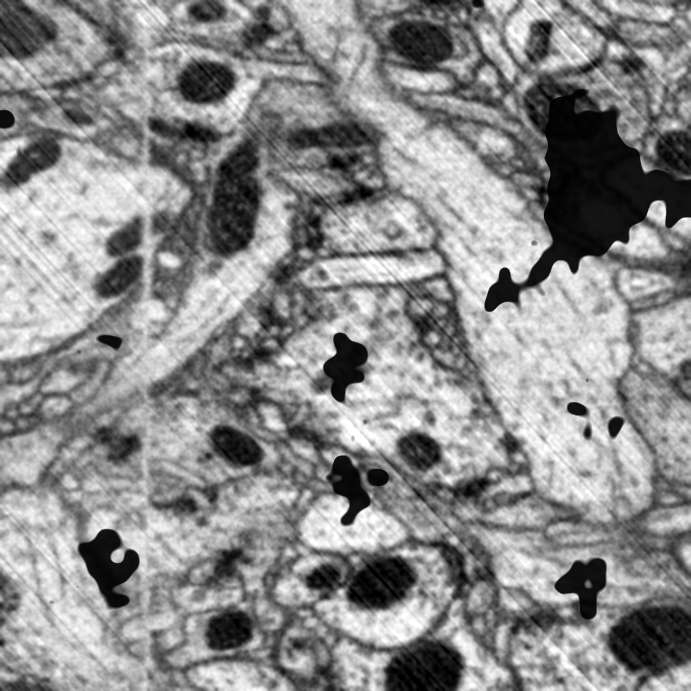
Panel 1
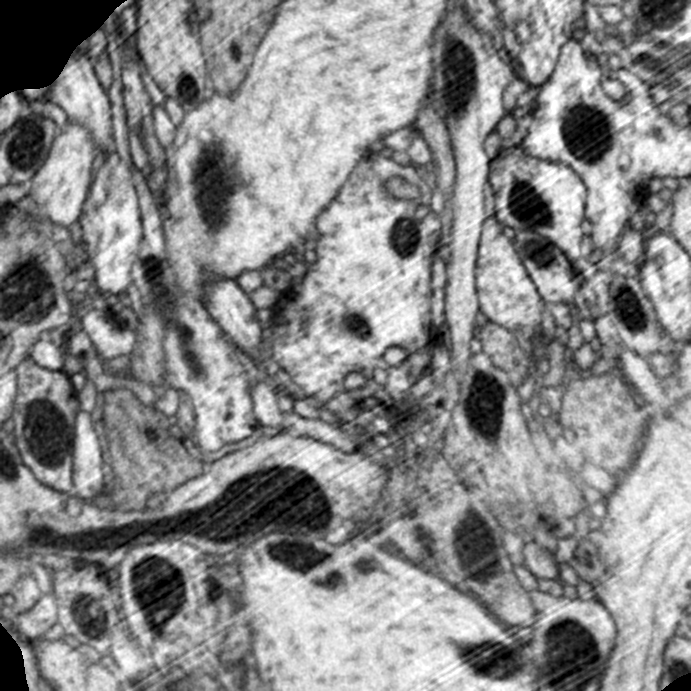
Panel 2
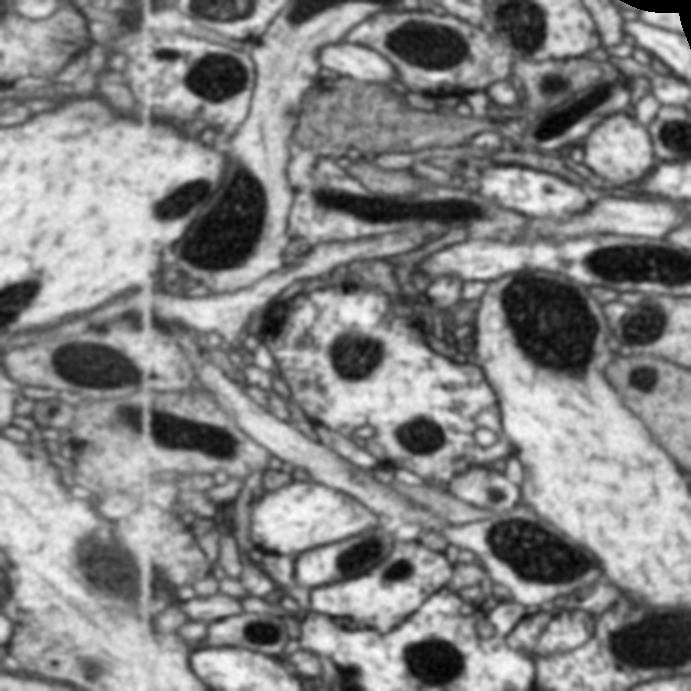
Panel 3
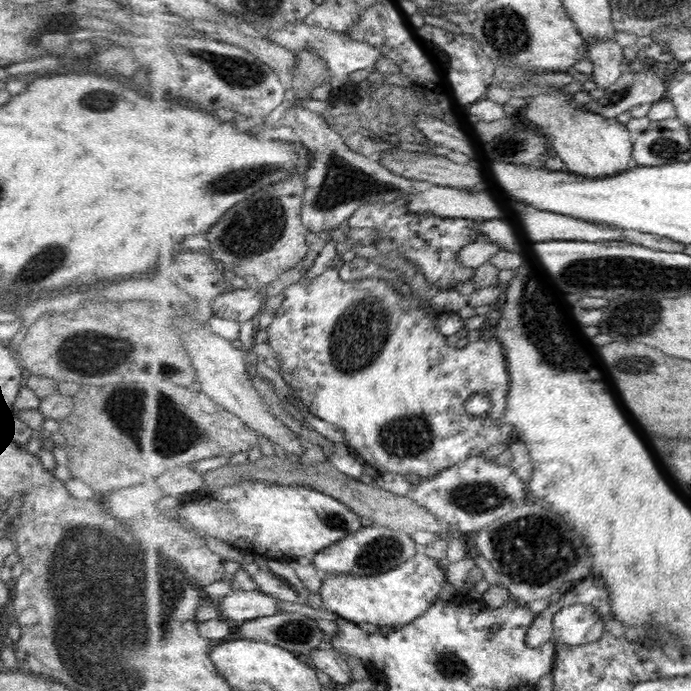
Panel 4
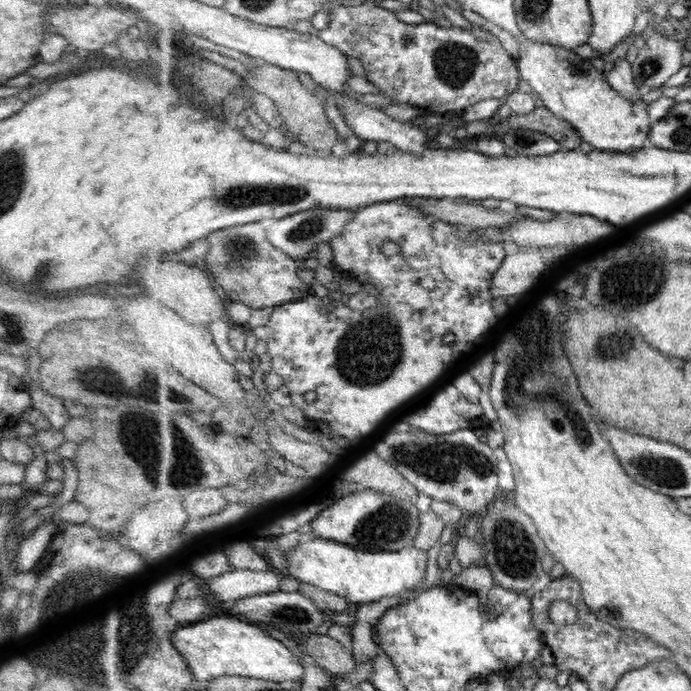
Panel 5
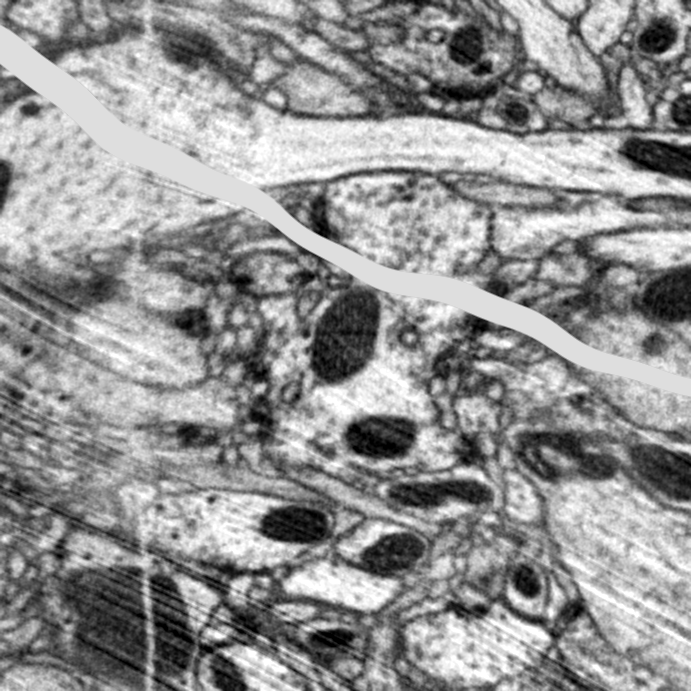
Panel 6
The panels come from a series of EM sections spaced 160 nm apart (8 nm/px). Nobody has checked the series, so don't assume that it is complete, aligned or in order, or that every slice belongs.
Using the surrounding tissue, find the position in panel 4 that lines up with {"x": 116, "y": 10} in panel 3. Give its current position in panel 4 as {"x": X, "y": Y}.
{"x": 119, "y": 0}

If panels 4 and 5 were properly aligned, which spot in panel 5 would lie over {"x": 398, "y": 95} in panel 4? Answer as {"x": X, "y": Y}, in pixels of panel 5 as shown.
{"x": 397, "y": 115}

